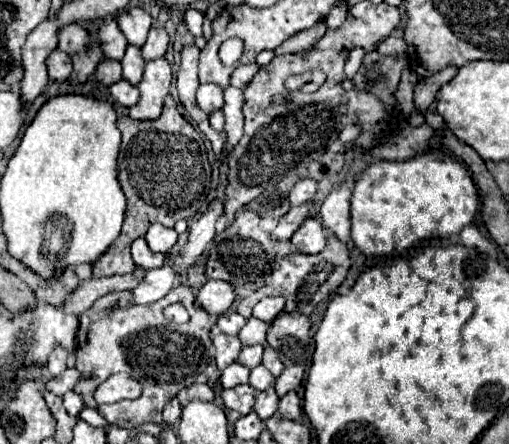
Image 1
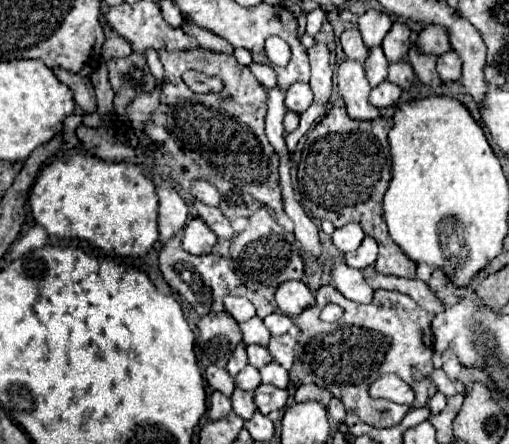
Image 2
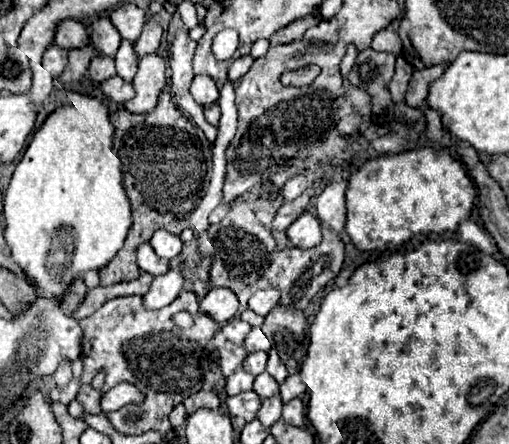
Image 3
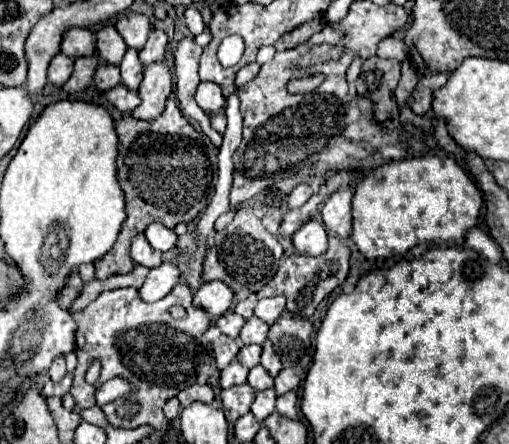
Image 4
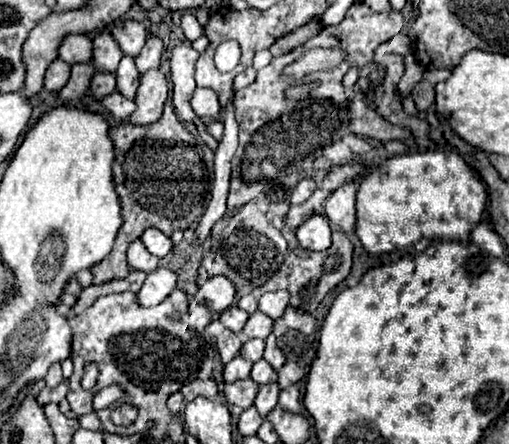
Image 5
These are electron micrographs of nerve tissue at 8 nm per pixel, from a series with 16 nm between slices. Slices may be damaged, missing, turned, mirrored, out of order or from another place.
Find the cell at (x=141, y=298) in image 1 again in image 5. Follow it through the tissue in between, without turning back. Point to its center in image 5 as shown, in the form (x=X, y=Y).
(x=158, y=286)

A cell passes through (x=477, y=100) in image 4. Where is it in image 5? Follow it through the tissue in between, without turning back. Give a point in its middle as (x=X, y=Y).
(x=496, y=102)

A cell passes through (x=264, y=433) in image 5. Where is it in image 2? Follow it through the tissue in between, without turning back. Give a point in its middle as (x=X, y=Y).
(x=243, y=441)

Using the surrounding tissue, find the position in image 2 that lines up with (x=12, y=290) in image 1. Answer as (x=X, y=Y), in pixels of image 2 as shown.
(x=496, y=290)

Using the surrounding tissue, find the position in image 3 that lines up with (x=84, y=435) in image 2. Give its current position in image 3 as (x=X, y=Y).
(x=418, y=428)

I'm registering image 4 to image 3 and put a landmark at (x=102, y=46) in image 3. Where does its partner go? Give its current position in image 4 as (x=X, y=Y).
(x=108, y=53)

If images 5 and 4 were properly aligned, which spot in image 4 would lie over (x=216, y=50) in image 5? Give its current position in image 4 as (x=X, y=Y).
(x=219, y=44)

